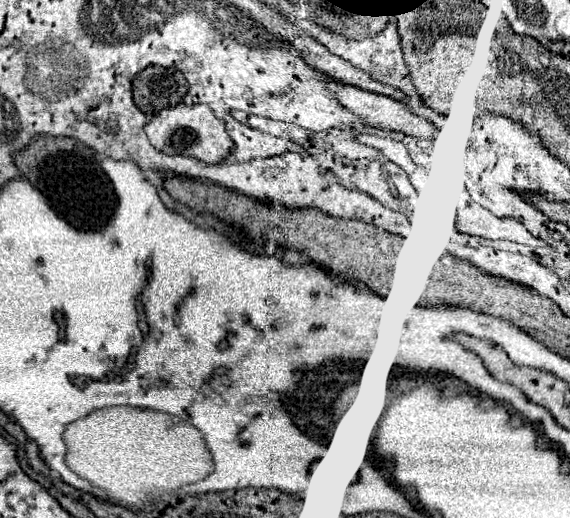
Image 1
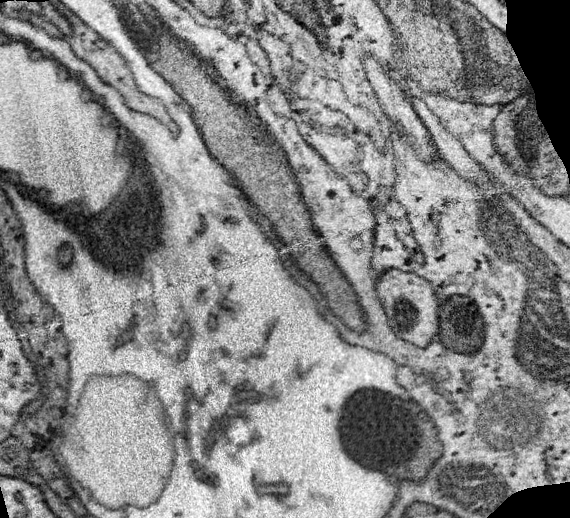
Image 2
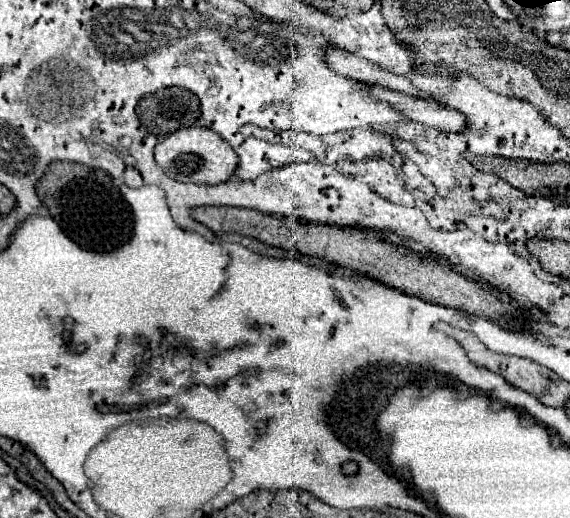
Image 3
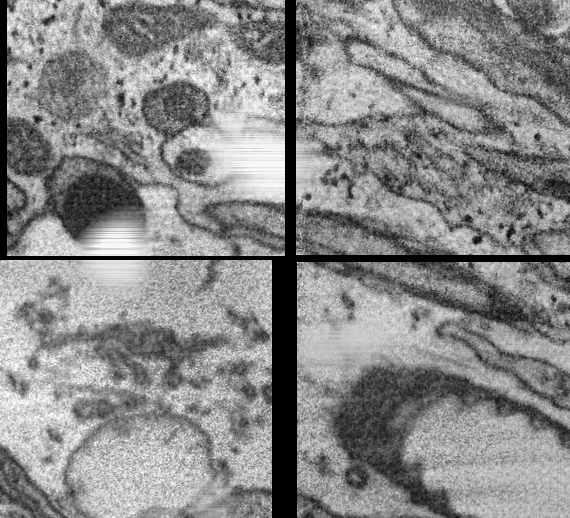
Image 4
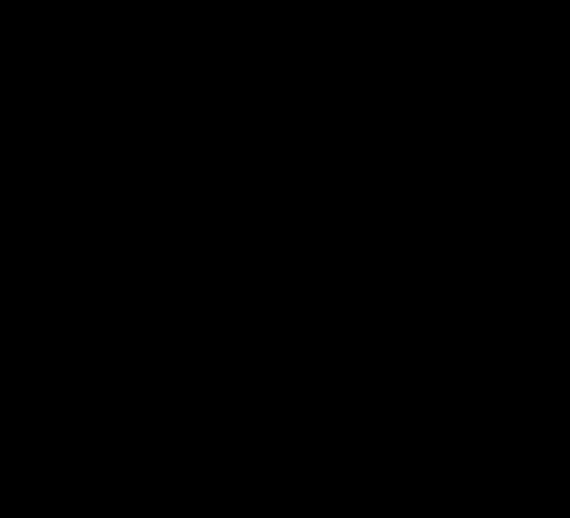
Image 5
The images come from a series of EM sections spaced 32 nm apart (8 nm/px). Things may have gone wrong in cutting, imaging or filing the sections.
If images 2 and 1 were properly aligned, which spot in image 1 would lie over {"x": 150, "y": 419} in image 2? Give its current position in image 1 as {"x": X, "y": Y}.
{"x": 150, "y": 421}

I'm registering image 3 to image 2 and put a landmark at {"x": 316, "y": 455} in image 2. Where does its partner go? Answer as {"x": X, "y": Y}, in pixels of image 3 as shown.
{"x": 89, "y": 278}

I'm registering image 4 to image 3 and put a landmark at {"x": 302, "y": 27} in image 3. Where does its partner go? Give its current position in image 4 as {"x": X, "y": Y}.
{"x": 314, "y": 17}

